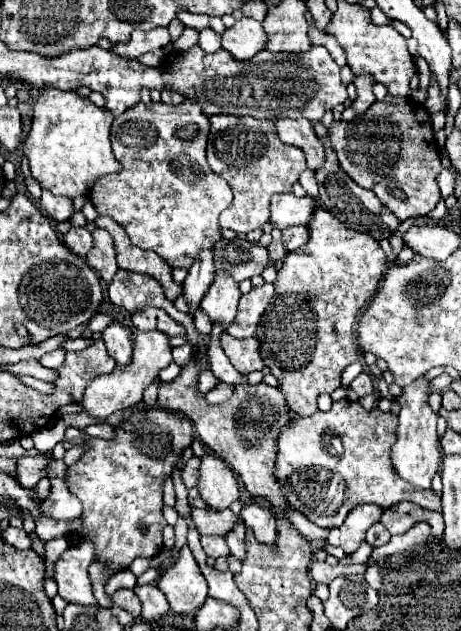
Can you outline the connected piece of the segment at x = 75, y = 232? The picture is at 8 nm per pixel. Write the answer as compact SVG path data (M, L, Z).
M72 227L66 235L64 235L64 245L80 255L80 257L86 257L86 253L92 249L94 245L94 239L92 239L92 233L86 229L86 227Z

